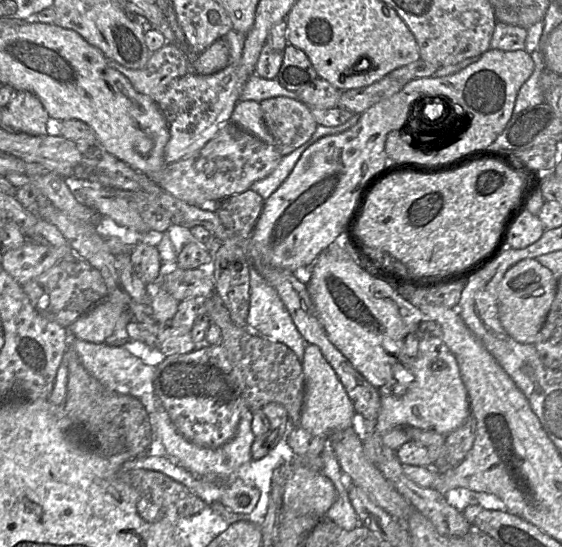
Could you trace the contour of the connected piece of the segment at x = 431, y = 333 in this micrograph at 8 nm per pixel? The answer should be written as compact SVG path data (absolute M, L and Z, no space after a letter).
M323 251L311 271L294 274L306 284L330 341L379 392L381 406L376 428L380 435L396 427L413 427L446 436L463 425L471 413L467 391L456 358L442 340L438 323L429 321L387 281L367 272L353 258L337 258Z

